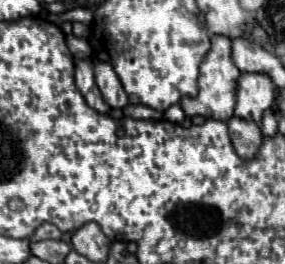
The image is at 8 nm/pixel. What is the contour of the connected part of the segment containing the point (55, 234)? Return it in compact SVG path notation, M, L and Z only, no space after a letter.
M43 223L37 231L35 231L35 235L31 237L33 241L43 241L43 239L61 239L61 231L55 227L55 225L51 225L51 223Z

